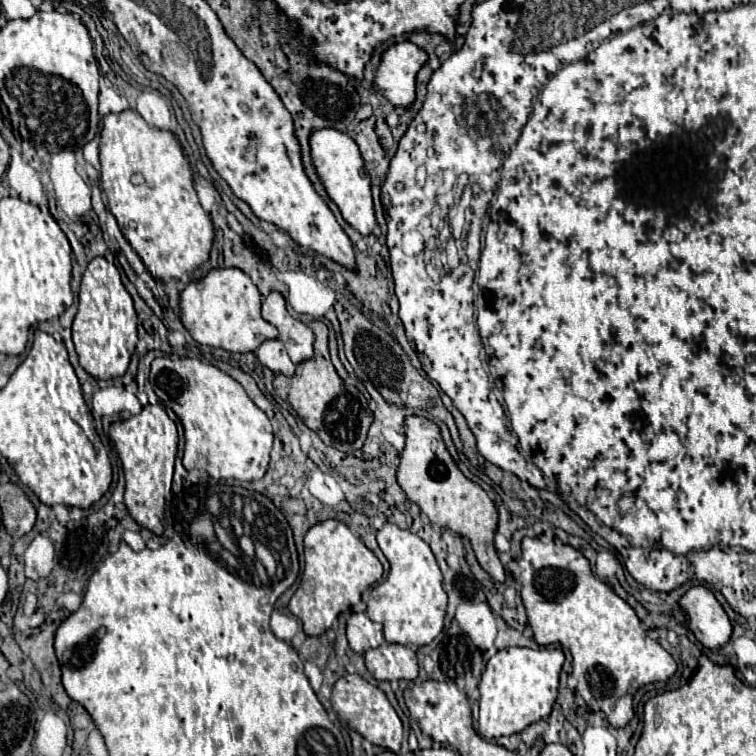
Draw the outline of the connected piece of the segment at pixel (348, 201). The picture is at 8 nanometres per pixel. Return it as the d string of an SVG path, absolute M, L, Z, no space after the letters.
M315 129L315 133L311 133L309 137L309 147L317 177L323 183L327 195L339 207L343 219L361 235L369 235L375 229L371 179L367 179L367 173L363 169L365 165L355 141L347 133L339 133L337 129Z

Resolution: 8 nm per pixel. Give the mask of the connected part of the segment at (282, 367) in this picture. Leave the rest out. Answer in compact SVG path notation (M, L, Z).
M279 339L263 341L259 345L259 349L255 351L255 355L273 373L285 373L285 375L293 375L295 373L295 363L289 359L287 349L283 347L283 343Z

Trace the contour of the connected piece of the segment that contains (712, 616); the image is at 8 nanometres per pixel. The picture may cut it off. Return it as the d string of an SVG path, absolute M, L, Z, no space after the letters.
M695 585L679 599L679 609L687 617L687 627L709 649L725 645L731 637L731 621L715 595L703 585Z

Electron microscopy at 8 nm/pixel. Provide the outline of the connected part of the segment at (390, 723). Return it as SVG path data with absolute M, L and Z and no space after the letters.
M347 673L333 685L331 705L339 713L339 717L345 717L349 727L355 729L357 733L361 733L369 743L391 749L393 753L399 753L403 740L403 724L397 717L393 705L389 703L389 699L385 697L385 693L379 687L365 681L357 673Z

